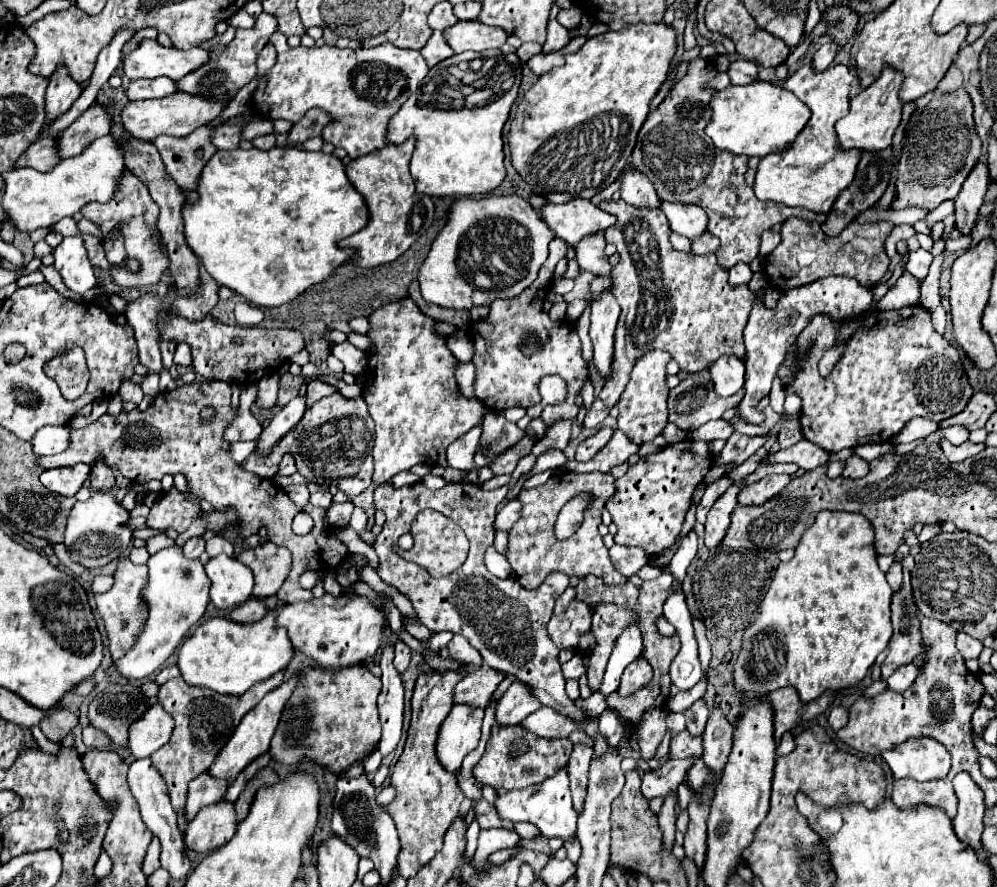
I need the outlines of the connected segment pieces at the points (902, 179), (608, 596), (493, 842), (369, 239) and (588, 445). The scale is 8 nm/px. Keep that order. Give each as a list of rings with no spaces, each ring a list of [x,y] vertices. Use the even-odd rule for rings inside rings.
[[[965,88],[933,98],[925,108],[917,108],[905,126],[903,156],[897,164],[897,198],[891,208],[919,206],[935,210],[943,200],[959,194],[967,174],[979,160],[981,140],[975,132],[973,104]]]
[[[589,574],[579,580],[577,596],[583,598],[589,606],[597,606],[599,602],[617,602],[617,600],[637,600],[639,590],[633,584],[625,586],[607,586],[601,578]]]
[[[481,830],[479,832],[479,846],[475,852],[475,862],[487,860],[487,856],[501,848],[515,848],[519,846],[519,836],[509,830]]]
[[[415,138],[403,144],[387,144],[381,150],[355,158],[347,164],[345,172],[355,190],[365,198],[369,208],[369,222],[357,234],[339,242],[341,248],[353,248],[351,262],[361,268],[375,268],[385,262],[397,260],[433,222],[433,202],[429,196],[417,194],[409,174],[409,160],[415,148]]]
[[[601,428],[597,434],[593,434],[591,438],[583,440],[579,446],[577,446],[577,452],[575,452],[575,460],[579,462],[587,462],[595,452],[599,452],[611,438],[613,430],[611,428]]]

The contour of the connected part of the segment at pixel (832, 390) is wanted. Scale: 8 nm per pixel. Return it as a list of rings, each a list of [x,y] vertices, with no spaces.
[[[905,306],[889,312],[869,310],[865,314],[865,326],[859,328],[855,336],[845,344],[845,354],[837,362],[835,370],[827,378],[821,378],[817,372],[817,362],[821,360],[823,352],[827,352],[835,344],[835,334],[839,326],[841,322],[817,314],[817,318],[811,318],[809,326],[801,332],[799,340],[795,342],[795,348],[791,348],[791,354],[787,354],[787,358],[791,358],[795,350],[801,350],[803,354],[799,358],[803,358],[803,362],[809,362],[807,370],[801,370],[795,382],[785,388],[785,392],[797,392],[803,398],[803,408],[799,416],[803,436],[819,448],[823,448],[825,452],[831,454],[843,448],[855,448],[857,444],[887,442],[893,436],[897,436],[911,418],[921,416],[941,422],[959,414],[963,406],[971,400],[973,388],[969,386],[959,354],[941,334],[933,330],[931,316],[925,312],[925,308]]]

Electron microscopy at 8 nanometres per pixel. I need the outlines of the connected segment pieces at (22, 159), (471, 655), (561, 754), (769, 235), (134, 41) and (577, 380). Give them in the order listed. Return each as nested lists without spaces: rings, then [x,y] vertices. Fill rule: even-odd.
[[[39,136],[15,162],[15,169],[21,167],[31,167],[39,172],[51,170],[59,162],[57,150],[55,150],[55,138],[49,136]]]
[[[453,636],[453,640],[449,642],[449,656],[463,664],[475,664],[475,666],[483,664],[481,654],[475,648],[471,648],[471,644],[463,636]]]
[[[493,726],[491,738],[487,742],[487,750],[479,764],[473,770],[473,776],[481,784],[499,786],[499,788],[529,788],[535,786],[551,776],[557,774],[570,758],[573,743],[568,738],[543,740],[535,738],[535,734],[527,734],[525,730],[519,730],[519,726],[513,728],[501,728]]]
[[[773,230],[765,231],[761,236],[759,256],[765,259],[781,242],[779,232]]]
[[[145,28],[140,31],[137,31],[133,38],[125,44],[125,46],[122,49],[121,53],[121,60],[123,60],[125,54],[131,52],[133,48],[137,47],[137,44],[139,44],[140,40],[143,39],[156,39],[158,35],[158,31],[155,28]]]
[[[555,238],[549,244],[549,258],[543,264],[537,280],[523,290],[523,294],[511,300],[495,300],[489,306],[489,314],[485,320],[473,322],[469,326],[469,334],[473,338],[473,364],[475,364],[475,396],[485,402],[491,410],[503,412],[511,406],[529,408],[541,402],[539,380],[549,374],[557,374],[567,380],[567,400],[561,404],[545,406],[541,418],[551,424],[563,418],[575,418],[579,406],[575,404],[575,394],[583,386],[583,378],[587,376],[587,362],[581,358],[581,340],[575,332],[573,324],[555,322],[543,310],[545,296],[553,282],[555,264],[565,258],[567,244],[561,238]]]

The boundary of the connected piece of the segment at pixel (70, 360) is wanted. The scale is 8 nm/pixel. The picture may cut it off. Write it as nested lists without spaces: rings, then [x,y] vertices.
[[[79,346],[71,348],[69,352],[51,358],[45,364],[45,374],[57,382],[62,395],[73,400],[81,396],[87,387],[87,366],[85,356]]]

